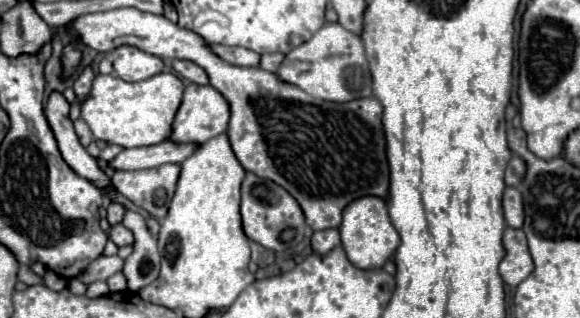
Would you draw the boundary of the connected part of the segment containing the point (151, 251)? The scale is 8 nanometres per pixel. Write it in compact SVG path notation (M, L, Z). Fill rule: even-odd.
M126 210L126 216L122 218L122 224L134 232L134 246L132 254L124 260L124 276L128 282L128 290L138 292L146 284L152 284L158 278L160 272L160 254L156 238L148 232L146 218L138 212Z

